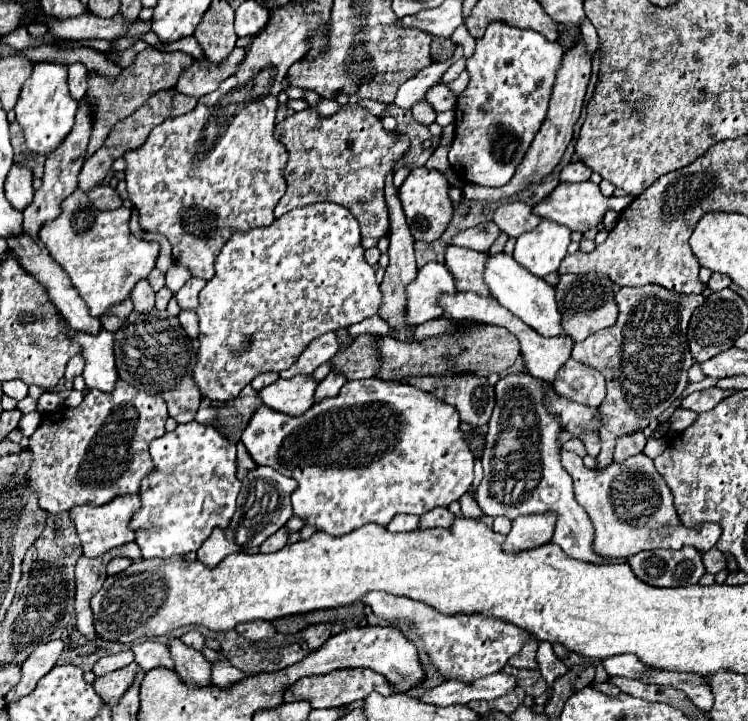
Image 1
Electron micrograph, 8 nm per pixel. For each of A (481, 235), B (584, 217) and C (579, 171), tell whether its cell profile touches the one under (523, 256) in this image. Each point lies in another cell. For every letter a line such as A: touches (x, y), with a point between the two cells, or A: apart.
A: apart
B: touches (558, 223)
C: apart

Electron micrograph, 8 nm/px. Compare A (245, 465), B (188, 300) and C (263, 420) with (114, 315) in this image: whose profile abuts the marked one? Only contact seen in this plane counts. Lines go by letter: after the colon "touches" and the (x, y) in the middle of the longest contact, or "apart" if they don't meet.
A: apart
B: apart
C: apart

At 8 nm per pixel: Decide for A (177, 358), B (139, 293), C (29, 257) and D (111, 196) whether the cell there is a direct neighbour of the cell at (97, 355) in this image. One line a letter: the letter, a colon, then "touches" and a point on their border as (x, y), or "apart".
A: touches (114, 357)
B: apart
C: touches (79, 330)
D: apart

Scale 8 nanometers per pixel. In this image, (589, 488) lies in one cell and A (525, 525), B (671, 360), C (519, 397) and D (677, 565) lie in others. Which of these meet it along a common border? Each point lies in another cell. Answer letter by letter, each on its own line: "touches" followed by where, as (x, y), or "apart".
A: apart
B: touches (604, 466)
C: touches (580, 505)
D: touches (666, 548)

